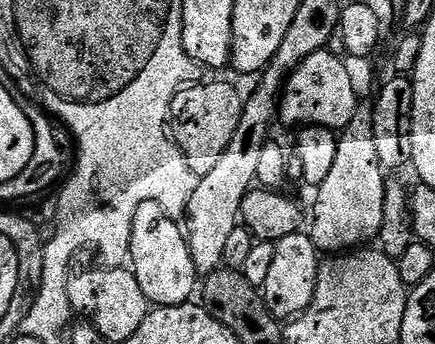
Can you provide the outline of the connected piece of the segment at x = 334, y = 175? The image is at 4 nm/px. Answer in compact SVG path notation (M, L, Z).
M371 100L357 104L353 119L337 138L334 164L323 183L317 186L308 234L319 252L334 255L365 246L381 231L386 173L375 148L373 107Z

